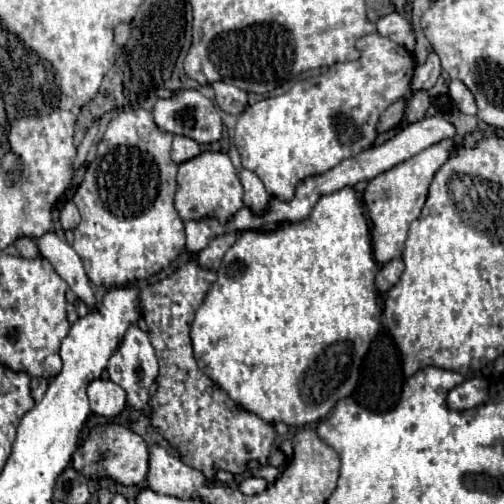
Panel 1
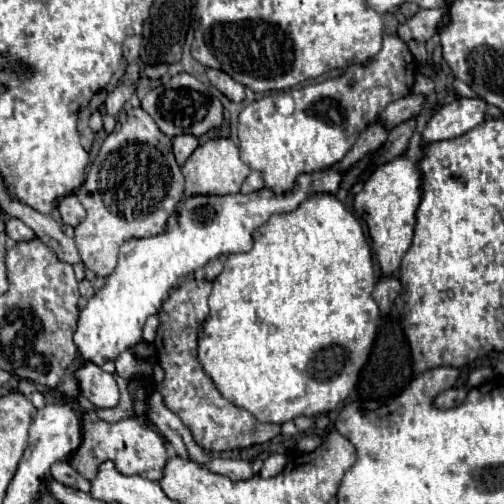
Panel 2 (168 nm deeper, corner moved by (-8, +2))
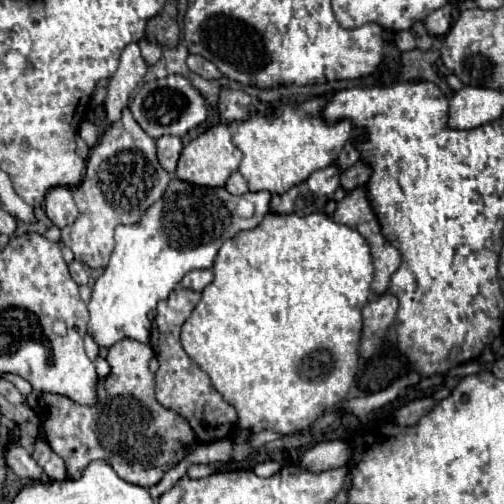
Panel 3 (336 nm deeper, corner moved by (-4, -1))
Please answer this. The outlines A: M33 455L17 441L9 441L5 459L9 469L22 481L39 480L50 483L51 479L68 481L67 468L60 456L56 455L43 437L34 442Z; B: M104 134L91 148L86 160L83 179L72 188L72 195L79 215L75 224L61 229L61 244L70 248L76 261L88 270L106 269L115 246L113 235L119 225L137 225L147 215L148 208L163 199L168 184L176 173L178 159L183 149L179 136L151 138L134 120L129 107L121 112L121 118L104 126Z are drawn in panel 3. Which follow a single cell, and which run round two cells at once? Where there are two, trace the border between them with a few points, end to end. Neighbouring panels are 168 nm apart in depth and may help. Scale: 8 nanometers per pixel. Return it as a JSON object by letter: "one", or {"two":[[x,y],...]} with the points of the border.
{"A":{"two":[[33,455],[33,459],[50,479]]},"B":{"two":[[156,139],[158,161],[172,175]]}}

